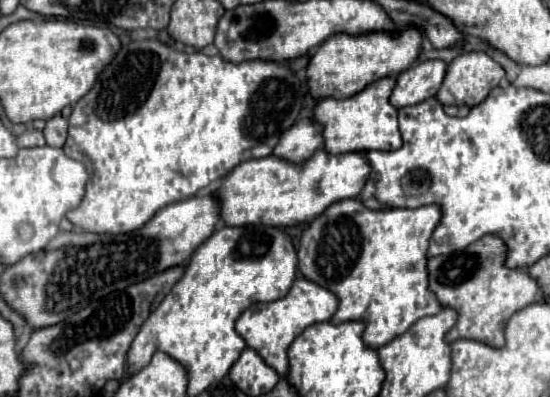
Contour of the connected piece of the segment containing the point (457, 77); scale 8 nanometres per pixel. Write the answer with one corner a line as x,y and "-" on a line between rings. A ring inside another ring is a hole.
468,52
448,64
446,78
438,90
440,104
478,106
486,96
500,86
506,76
504,68
486,52

